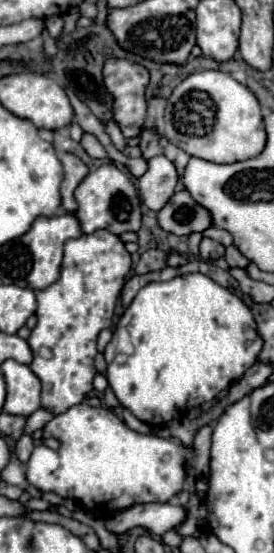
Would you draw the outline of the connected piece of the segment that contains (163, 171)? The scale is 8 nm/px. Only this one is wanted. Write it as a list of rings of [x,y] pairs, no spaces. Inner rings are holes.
[[[155,156],[147,160],[147,172],[137,178],[137,188],[141,194],[141,200],[151,210],[161,210],[165,202],[173,196],[175,184],[179,176],[171,160],[165,156]]]

